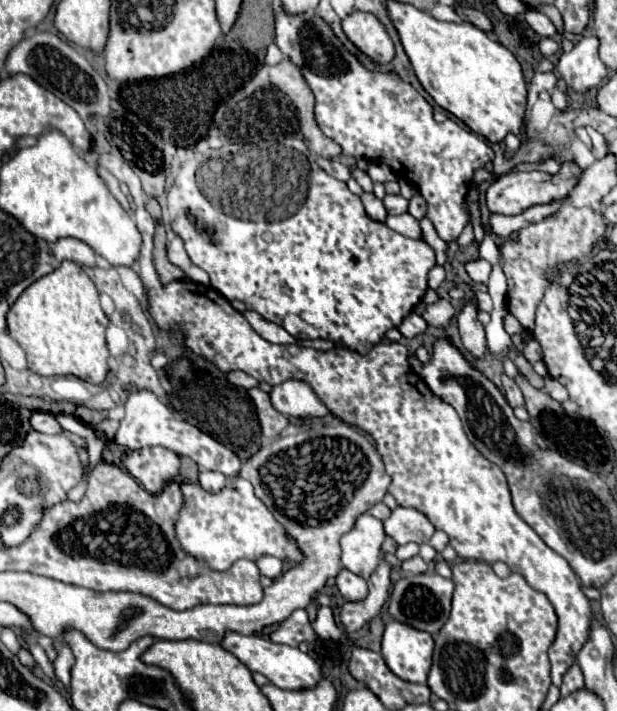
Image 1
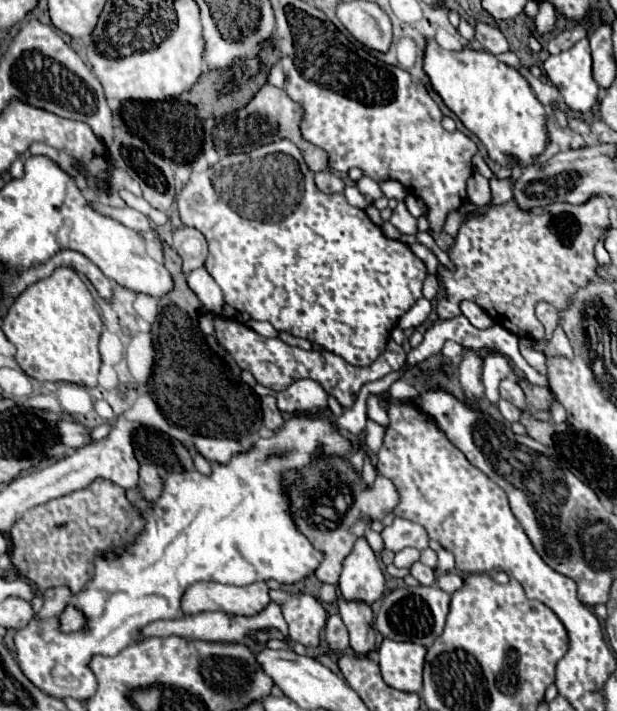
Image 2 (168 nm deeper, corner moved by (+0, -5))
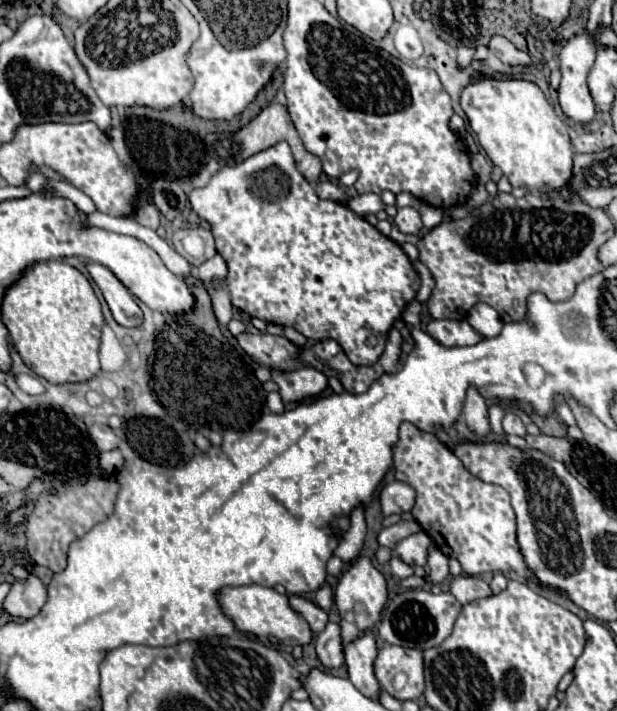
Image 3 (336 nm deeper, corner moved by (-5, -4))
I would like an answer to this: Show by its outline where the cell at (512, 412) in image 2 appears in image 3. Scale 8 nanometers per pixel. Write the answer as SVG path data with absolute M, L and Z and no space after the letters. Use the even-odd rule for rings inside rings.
M508 412L508 414L504 416L502 426L504 426L504 432L506 432L506 434L526 436L526 426L524 426L524 424L522 424L522 420L520 420L516 414L512 414L512 412Z

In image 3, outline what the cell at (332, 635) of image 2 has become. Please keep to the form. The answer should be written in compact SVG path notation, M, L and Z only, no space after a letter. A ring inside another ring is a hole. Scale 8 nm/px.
M330 622L324 632L316 636L316 654L324 668L342 668L344 666L344 648L340 644L340 624Z

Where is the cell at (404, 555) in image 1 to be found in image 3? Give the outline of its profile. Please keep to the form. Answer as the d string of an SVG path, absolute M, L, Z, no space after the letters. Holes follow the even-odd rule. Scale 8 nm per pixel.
M390 558L390 574L392 574L394 578L398 578L398 580L408 578L408 576L412 576L412 566L404 564L404 562L398 560L398 558Z

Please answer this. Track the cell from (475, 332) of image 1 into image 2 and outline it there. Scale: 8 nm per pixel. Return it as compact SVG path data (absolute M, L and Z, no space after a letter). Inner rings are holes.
M465 349L463 359L459 363L459 379L461 379L463 391L465 391L469 401L479 399L485 393L481 375L483 375L483 359L475 351Z

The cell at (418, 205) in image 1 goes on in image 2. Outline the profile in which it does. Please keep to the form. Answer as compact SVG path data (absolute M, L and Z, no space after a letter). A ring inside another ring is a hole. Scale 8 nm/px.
M409 193L409 195L405 197L405 205L407 205L407 209L409 209L409 213L411 213L413 217L421 217L421 215L427 213L427 205L423 203L423 199L417 197L417 195L413 195L413 193Z

